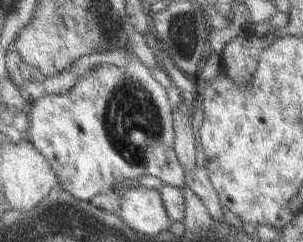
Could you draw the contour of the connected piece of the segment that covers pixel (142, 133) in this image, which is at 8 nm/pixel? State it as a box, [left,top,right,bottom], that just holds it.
[25,51,184,202]

